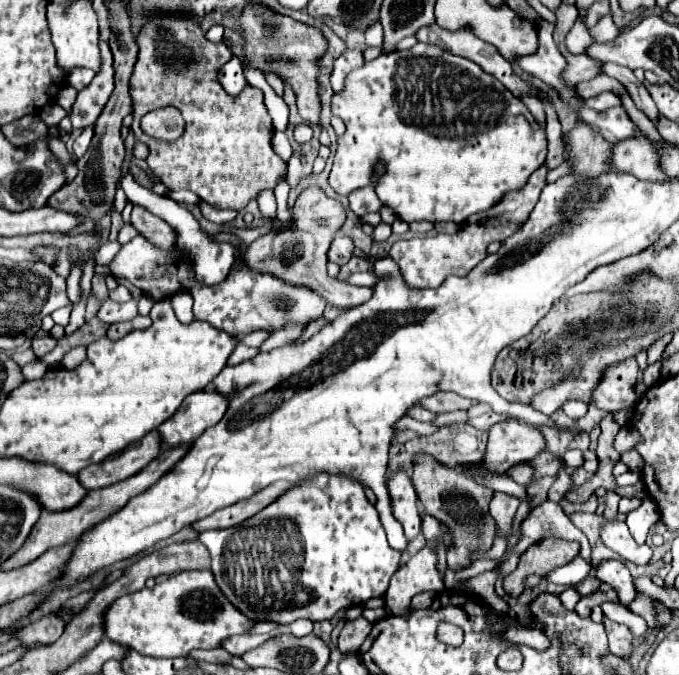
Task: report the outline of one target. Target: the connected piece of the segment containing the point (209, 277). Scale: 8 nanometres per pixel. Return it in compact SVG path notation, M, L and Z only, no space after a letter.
M125 173L123 179L121 179L121 189L125 191L127 199L133 203L133 205L141 205L145 207L147 211L151 211L155 217L163 219L165 223L169 223L169 227L179 235L179 241L177 241L177 247L179 249L185 249L185 255L189 255L189 263L193 263L193 273L197 275L197 281L199 283L205 283L205 285L215 285L215 283L221 283L227 279L233 263L237 261L237 247L233 243L219 243L215 239L211 239L211 235L207 235L199 221L179 203L175 203L173 199L169 197L161 197L161 195L155 195L151 193L149 189L141 187L131 173Z

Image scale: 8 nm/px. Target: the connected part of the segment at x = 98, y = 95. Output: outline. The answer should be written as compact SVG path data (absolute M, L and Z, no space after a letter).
M99 39L101 47L101 71L93 77L93 81L85 87L85 91L79 91L73 107L71 107L71 125L73 129L85 129L87 125L93 125L97 121L97 115L101 115L111 91L113 91L113 55L109 49L109 43Z

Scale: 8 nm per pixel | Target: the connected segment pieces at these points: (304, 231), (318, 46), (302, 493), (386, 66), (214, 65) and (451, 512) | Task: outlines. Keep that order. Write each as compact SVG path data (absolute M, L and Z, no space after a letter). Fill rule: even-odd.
M311 187L299 195L293 209L295 209L295 215L291 223L285 227L277 219L273 219L273 225L277 227L277 231L257 239L245 251L245 263L249 263L253 271L269 273L285 283L309 287L311 291L317 291L317 295L321 295L329 305L337 305L337 307L353 305L355 307L355 305L365 303L371 297L373 289L339 283L337 279L331 279L325 269L329 245L345 221L345 211L341 203L337 199L327 197L321 189Z
M261 5L247 7L239 21L245 31L245 49L241 59L261 69L263 73L273 71L279 77L285 77L297 93L299 115L309 123L317 123L321 113L321 103L317 97L317 91L319 91L317 59L321 59L321 55L327 51L327 41L323 39L321 31L317 31L315 27L303 25L299 21L293 21L291 17L277 15L271 9Z
M317 475L313 481L289 489L275 503L243 521L239 527L203 531L199 541L209 549L211 573L221 593L247 619L275 621L279 625L289 625L295 619L325 621L345 607L365 603L373 597L383 597L389 587L389 579L399 569L401 561L401 553L389 547L379 515L367 501L363 487L341 475ZM295 525L297 541L303 545L303 563L301 557L295 557Z
M417 43L413 49L407 51L391 51L391 53L383 53L373 61L367 61L363 67L351 71L345 77L345 87L343 91L335 93L331 99L331 113L339 119L343 119L347 131L343 137L339 137L337 141L337 153L335 153L335 161L333 161L333 169L329 175L329 185L337 195L349 195L361 187L367 185L367 181L371 181L371 173L373 173L373 165L377 163L377 159L385 161L385 173L381 175L381 179L377 181L377 197L381 199L383 205L387 205L389 209L393 209L397 213L397 217L401 217L407 223L413 221L453 221L453 223L463 223L469 215L473 213L481 213L487 211L489 207L493 207L505 193L513 191L513 189L521 189L525 185L525 181L529 179L529 175L541 167L545 163L545 155L547 155L547 137L545 131L535 123L535 117L529 113L529 109L523 105L521 99L517 99L503 83L499 83L497 79L493 79L493 75L485 73L481 67L477 67L477 63L441 51L441 47L435 45L425 45L425 43Z
M157 9L157 11L153 11L153 13L147 13L147 23L145 23L145 25L143 25L143 27L141 27L141 31L139 31L139 35L137 35L137 47L139 47L139 55L137 55L137 63L135 63L135 71L133 71L133 77L131 77L131 79L129 79L129 87L131 87L131 99L133 99L133 115L135 115L135 119L133 119L133 135L135 135L135 139L137 139L137 141L141 141L141 143L145 143L145 145L147 145L147 147L149 147L149 157L147 157L147 167L149 167L149 169L151 169L151 171L153 171L153 173L155 173L155 175L157 175L157 177L159 177L159 179L161 179L161 183L163 183L163 185L165 185L165 187L169 187L169 191L177 191L177 189L189 189L189 191L193 191L193 193L195 193L195 195L197 195L197 197L199 197L199 199L201 199L201 201L207 201L207 203L211 203L211 205L213 205L213 207L217 207L217 209L235 209L235 211L241 211L241 209L245 209L245 207L247 207L247 203L249 203L249 201L251 201L251 199L255 199L255 197L257 197L257 195L259 195L259 193L261 193L261 191L265 191L265 189L271 189L271 191L273 191L273 189L275 189L275 185L277 185L277 183L279 183L279 181L281 181L281 177L283 177L283 175L285 175L285 173L287 173L287 165L285 165L285 163L283 163L283 161L281 161L281 159L279 159L279 157L277 157L277 155L275 155L275 153L273 153L273 149L271 149L271 137L273 137L273 125L271 125L271 117L269 117L269 113L267 113L267 107L265 107L265 103L263 103L263 91L261 91L261 89L257 89L257 87L253 87L253 85L245 85L245 89L243 89L243 91L241 91L241 93L239 93L239 95L235 95L235 97L229 97L229 93L225 93L225 89L223 89L223 87L221 87L221 83L219 83L219 79L217 79L217 71L219 71L219 67L221 67L221 65L223 65L223 63L227 63L227 61L229 61L229 59L231 59L231 51L229 51L229 49L227 49L227 47L225 47L225 43L213 43L213 41L209 41L209 39L207 39L207 37L205 37L205 33L203 33L203 31L201 31L201 25L199 25L199 21L197 21L197 19L195 19L195 17L193 17L193 15L191 15L191 13L175 13L175 11L163 11L163 9ZM199 55L213 55L213 59L211 59L211 61L209 61L209 59L207 59L207 61L205 61L205 59L199 59ZM165 105L173 105L173 107L175 107L175 109L179 109L179 111L181 111L181 115L185 115L185 117L183 117L183 119L185 119L185 121L187 121L187 127L185 127L185 129L187 129L187 131L185 131L185 133L183 133L183 137L179 137L179 139L177 139L177 141L173 141L173 143L167 143L167 141L155 141L155 139L145 139L145 133L143 133L143 131L141 131L141 127L139 127L139 121L141 121L141 117L143 117L143 115L147 115L147 113L149 113L149 111L153 111L153 109L159 109L159 107L165 107Z
M429 455L417 457L417 465L413 469L413 485L427 515L433 515L441 525L449 527L453 535L453 547L447 551L447 565L453 571L465 569L473 563L473 551L487 551L493 545L495 537L495 519L489 513L489 501L493 499L493 491L485 485L475 483L471 477L463 475L457 469L447 469L433 461Z

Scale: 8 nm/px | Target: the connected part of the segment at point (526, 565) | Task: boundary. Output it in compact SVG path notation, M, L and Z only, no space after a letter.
M549 538L535 543L527 549L527 553L521 555L521 563L517 565L517 569L515 569L511 575L507 575L507 577L503 579L503 587L505 587L505 591L507 591L511 597L519 597L521 591L523 591L523 579L525 579L527 575L537 573L537 575L545 577L549 571L553 571L553 569L557 569L557 567L569 563L577 553L579 553L579 543L575 541Z

